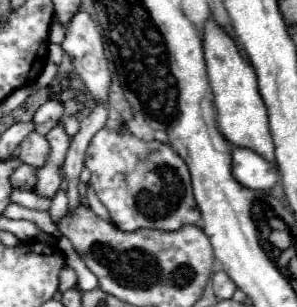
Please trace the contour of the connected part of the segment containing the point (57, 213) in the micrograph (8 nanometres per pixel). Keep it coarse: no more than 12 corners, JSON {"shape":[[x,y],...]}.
{"shape":[[63,189],[51,201],[51,219],[57,221],[69,205]]}

